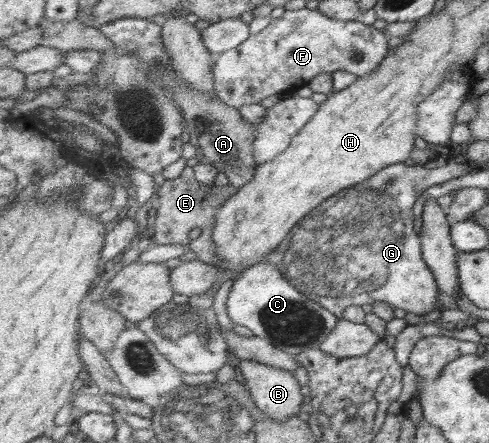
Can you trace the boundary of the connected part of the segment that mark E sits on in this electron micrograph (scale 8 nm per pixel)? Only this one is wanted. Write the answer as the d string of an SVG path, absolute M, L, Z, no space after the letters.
M186 167L176 179L165 180L159 187L158 197L160 206L155 220L155 243L165 245L185 245L196 257L215 267L220 265L220 259L215 252L213 233L216 226L216 217L224 203L231 199L239 189L234 185L217 186L201 184L195 181L193 167Z

